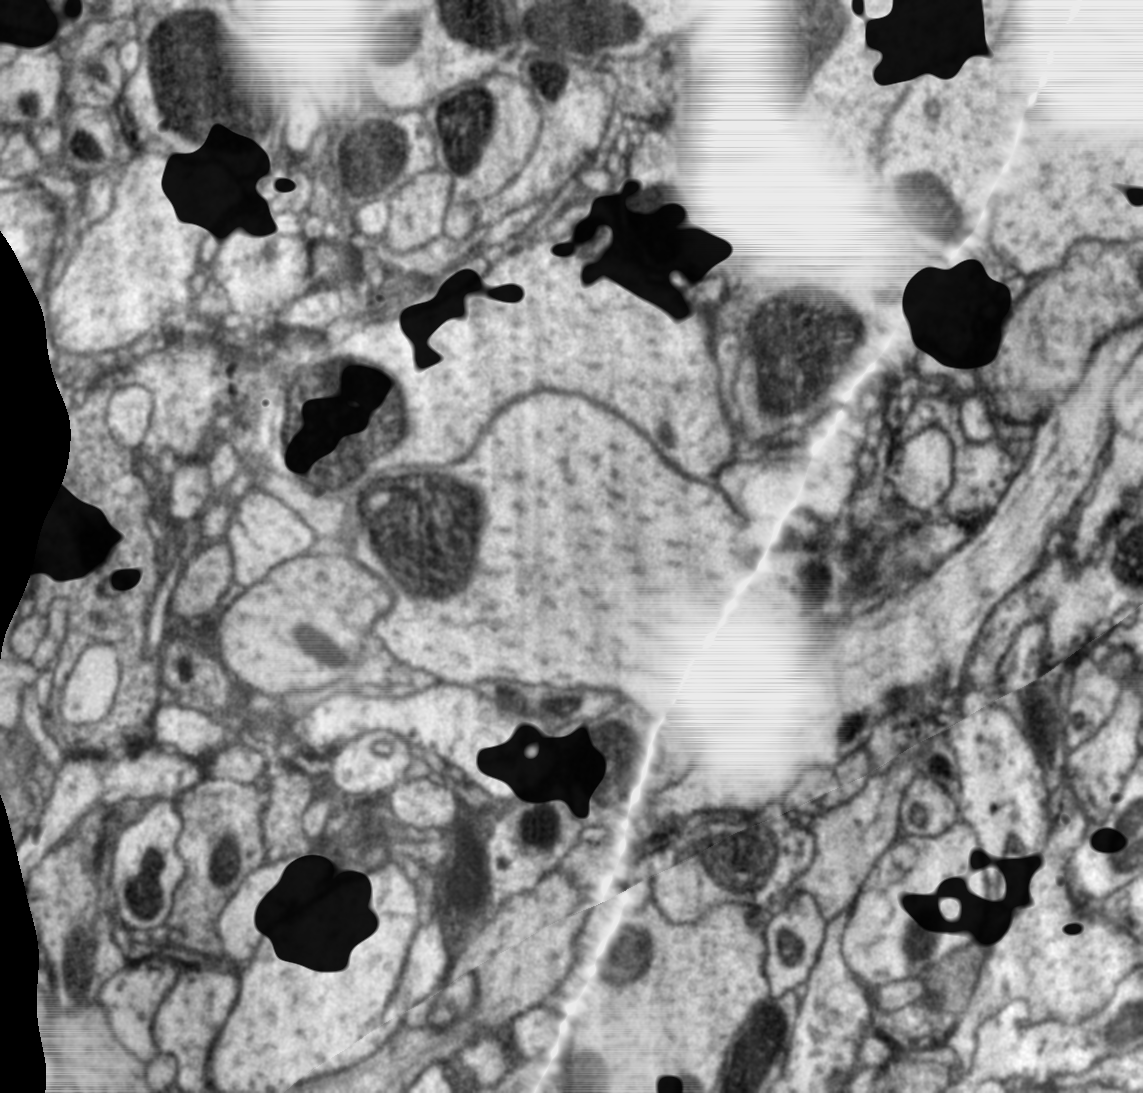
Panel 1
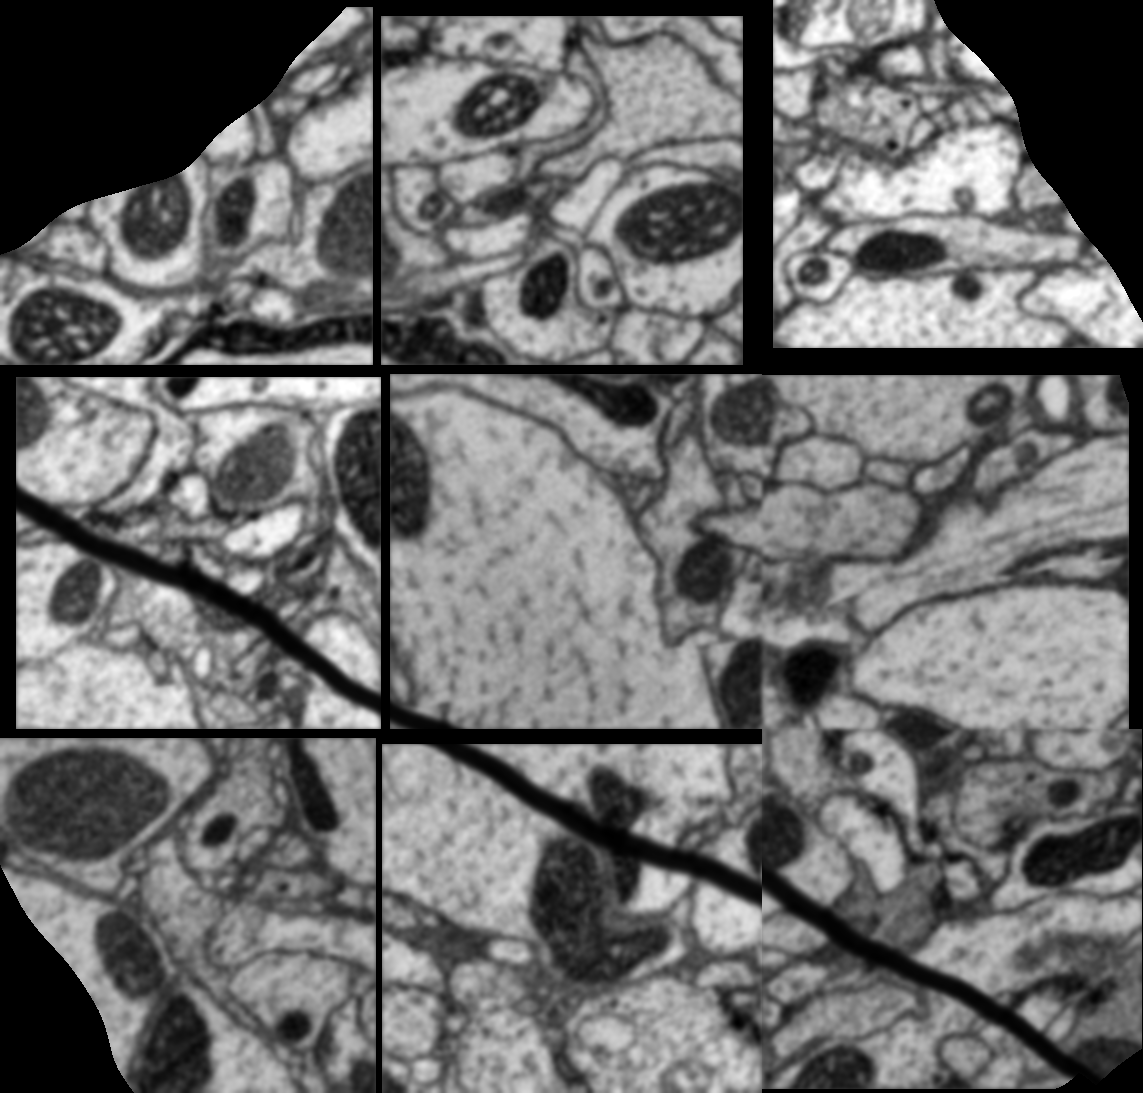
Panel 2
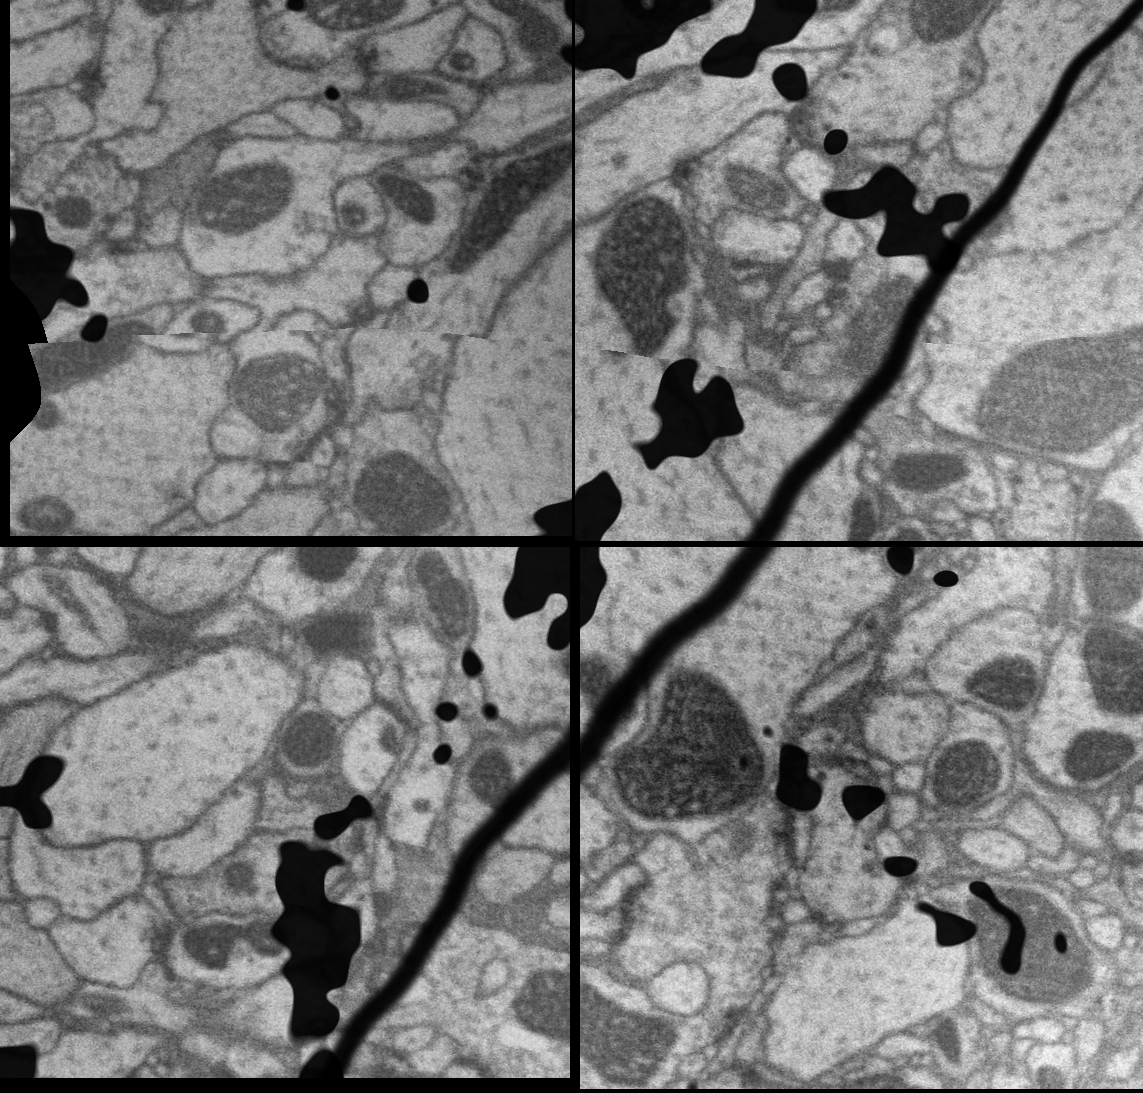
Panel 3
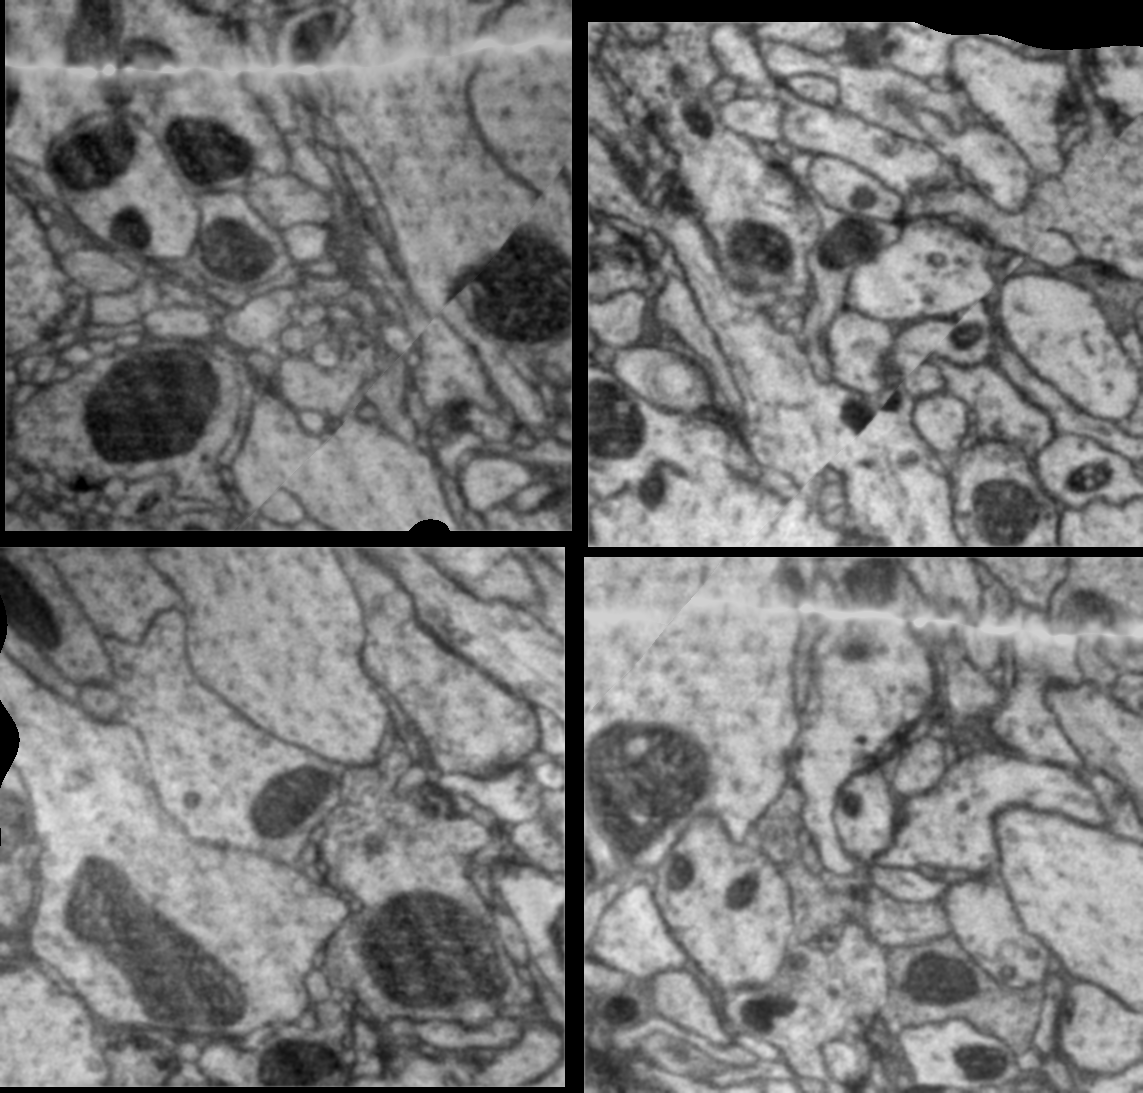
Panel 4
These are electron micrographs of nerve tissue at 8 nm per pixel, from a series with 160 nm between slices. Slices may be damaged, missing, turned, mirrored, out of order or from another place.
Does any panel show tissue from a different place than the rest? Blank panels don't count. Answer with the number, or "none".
none

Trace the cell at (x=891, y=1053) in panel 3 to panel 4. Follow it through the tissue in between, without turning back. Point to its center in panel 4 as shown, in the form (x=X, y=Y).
(x=282, y=508)

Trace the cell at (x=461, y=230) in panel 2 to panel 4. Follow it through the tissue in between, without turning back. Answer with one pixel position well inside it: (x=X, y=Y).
(x=932, y=271)

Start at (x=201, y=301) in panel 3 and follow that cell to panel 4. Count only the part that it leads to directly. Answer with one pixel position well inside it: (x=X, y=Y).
(x=1073, y=468)

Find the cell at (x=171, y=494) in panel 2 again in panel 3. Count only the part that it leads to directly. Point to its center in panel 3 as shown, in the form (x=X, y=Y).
(x=810, y=171)

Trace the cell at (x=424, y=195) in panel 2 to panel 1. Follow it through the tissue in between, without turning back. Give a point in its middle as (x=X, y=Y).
(x=1093, y=694)

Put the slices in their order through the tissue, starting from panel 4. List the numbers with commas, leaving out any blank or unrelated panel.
4, 1, 3, 2

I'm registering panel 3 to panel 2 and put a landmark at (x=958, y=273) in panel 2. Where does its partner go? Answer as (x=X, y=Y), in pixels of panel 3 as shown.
(x=49, y=393)

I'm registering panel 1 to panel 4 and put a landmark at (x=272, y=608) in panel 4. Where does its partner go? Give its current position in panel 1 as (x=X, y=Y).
(x=1123, y=157)

